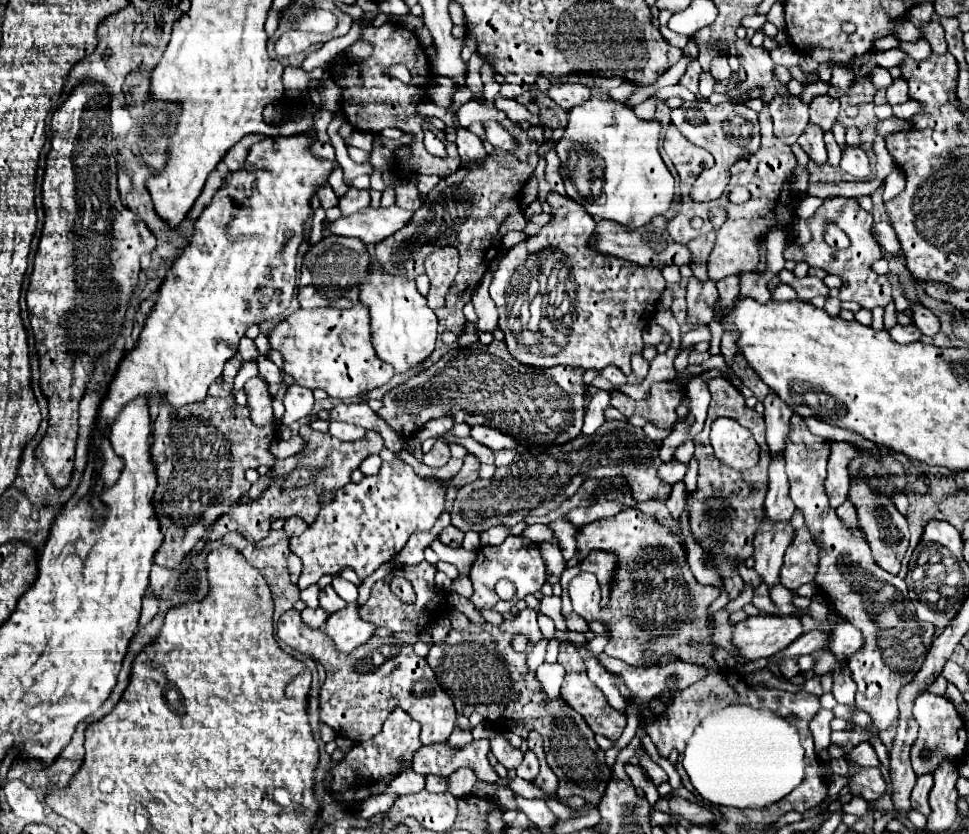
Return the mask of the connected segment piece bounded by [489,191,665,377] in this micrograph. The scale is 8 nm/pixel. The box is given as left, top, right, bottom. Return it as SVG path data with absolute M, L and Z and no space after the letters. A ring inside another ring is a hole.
M555 191L547 195L547 201L553 205L553 219L541 229L537 237L527 243L515 245L509 251L501 251L491 262L489 269L495 271L495 277L489 287L489 295L495 301L499 313L499 327L505 333L505 343L509 353L533 367L553 367L569 365L583 369L603 369L607 365L619 367L627 377L631 375L631 357L643 351L641 333L653 317L653 305L665 289L665 279L657 267L641 267L637 263L599 255L589 249L587 239L595 233L595 221L585 211L583 205L575 205L573 199L563 197ZM545 263L553 263L551 271L545 269Z

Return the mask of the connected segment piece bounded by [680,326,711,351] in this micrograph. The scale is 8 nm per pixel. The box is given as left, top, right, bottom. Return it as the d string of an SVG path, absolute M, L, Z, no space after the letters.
M708 326L693 329L681 337L680 348L683 351L699 342L710 342L710 340L710 330Z

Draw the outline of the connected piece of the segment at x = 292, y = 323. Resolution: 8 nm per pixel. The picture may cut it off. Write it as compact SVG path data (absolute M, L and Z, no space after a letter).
M359 301L349 309L297 309L287 319L275 323L267 337L271 347L283 353L283 371L289 373L297 385L323 389L329 397L347 399L381 387L393 377L391 365L379 359L371 345L369 325L369 309Z

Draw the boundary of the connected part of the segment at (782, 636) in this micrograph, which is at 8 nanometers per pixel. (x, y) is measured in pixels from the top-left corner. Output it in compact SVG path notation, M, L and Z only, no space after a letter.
M757 615L757 617L747 617L745 621L733 627L731 643L743 659L755 661L779 653L801 633L803 627L797 617Z

